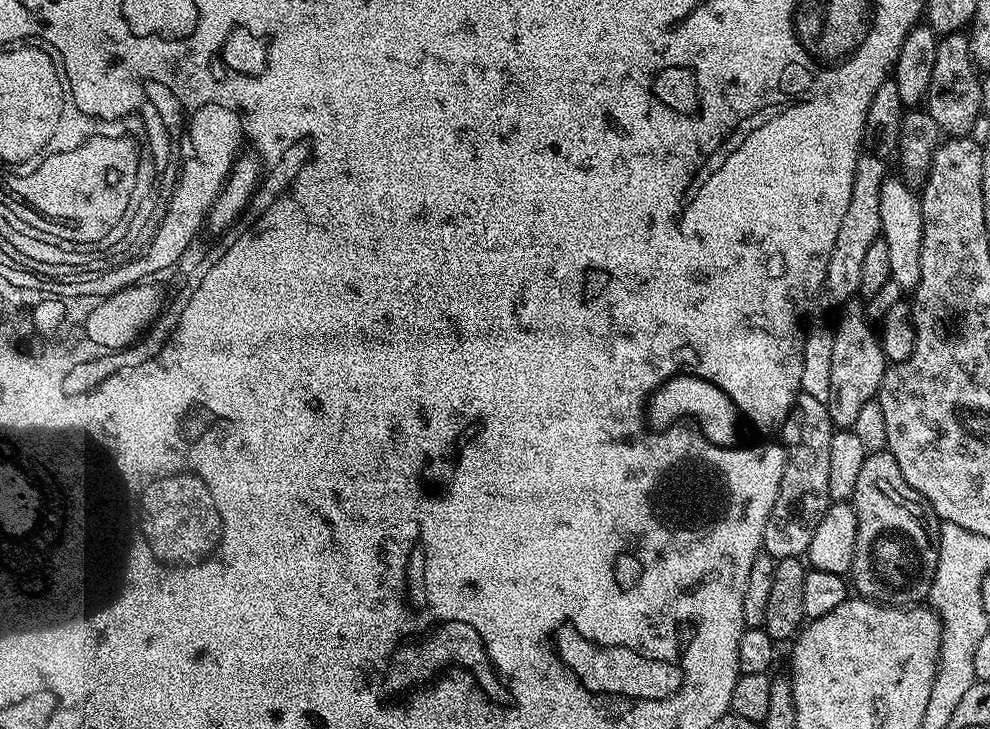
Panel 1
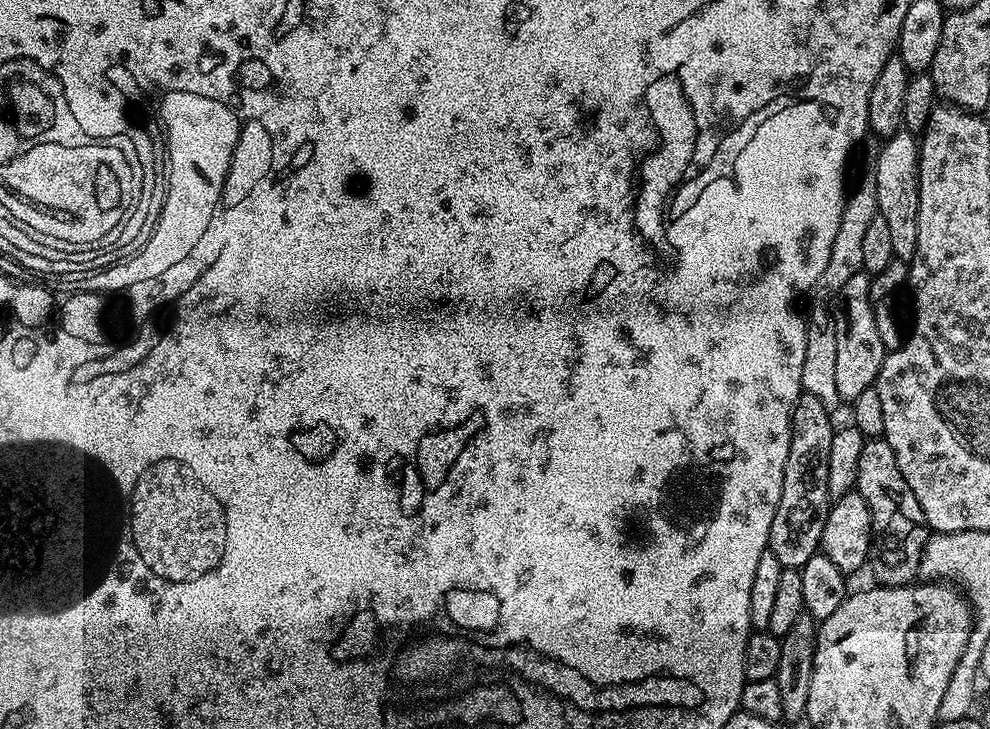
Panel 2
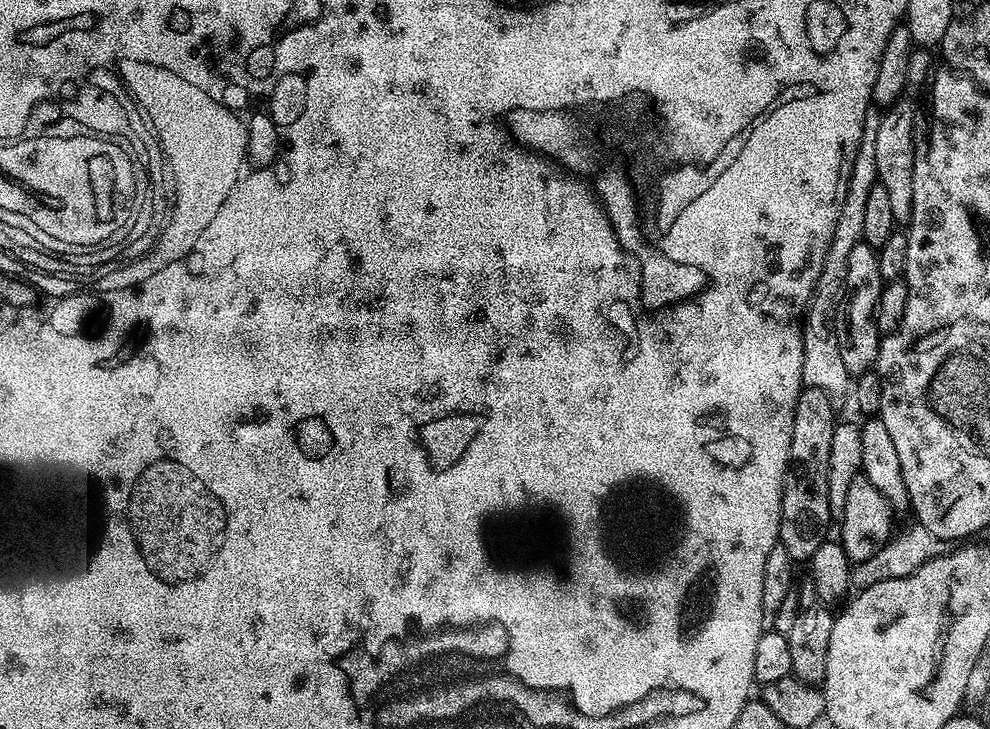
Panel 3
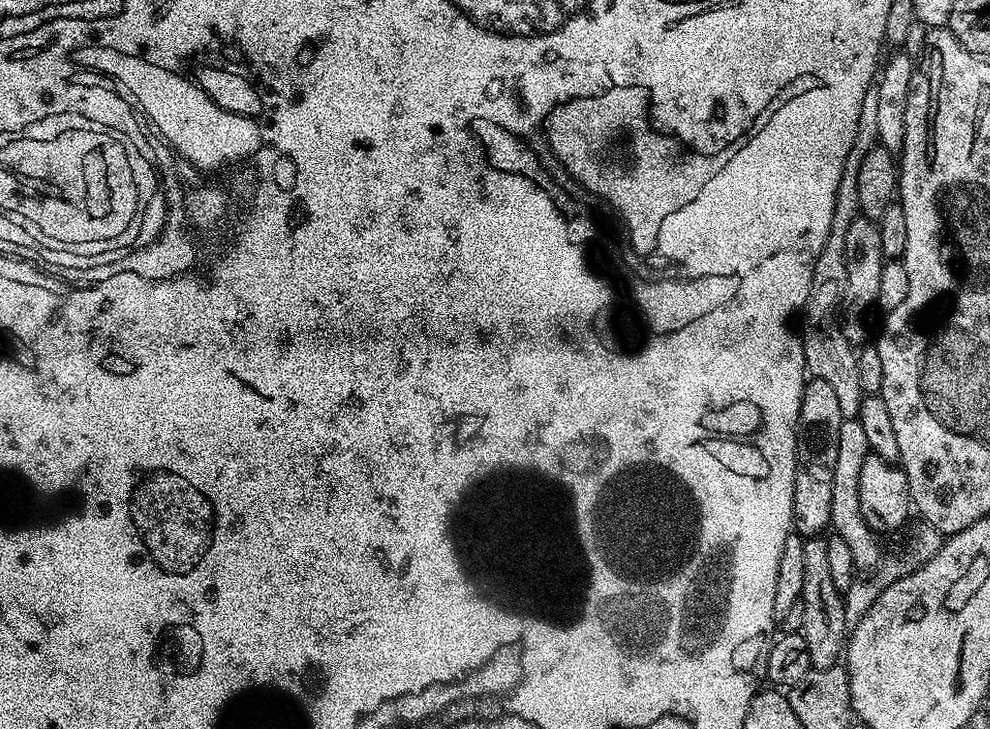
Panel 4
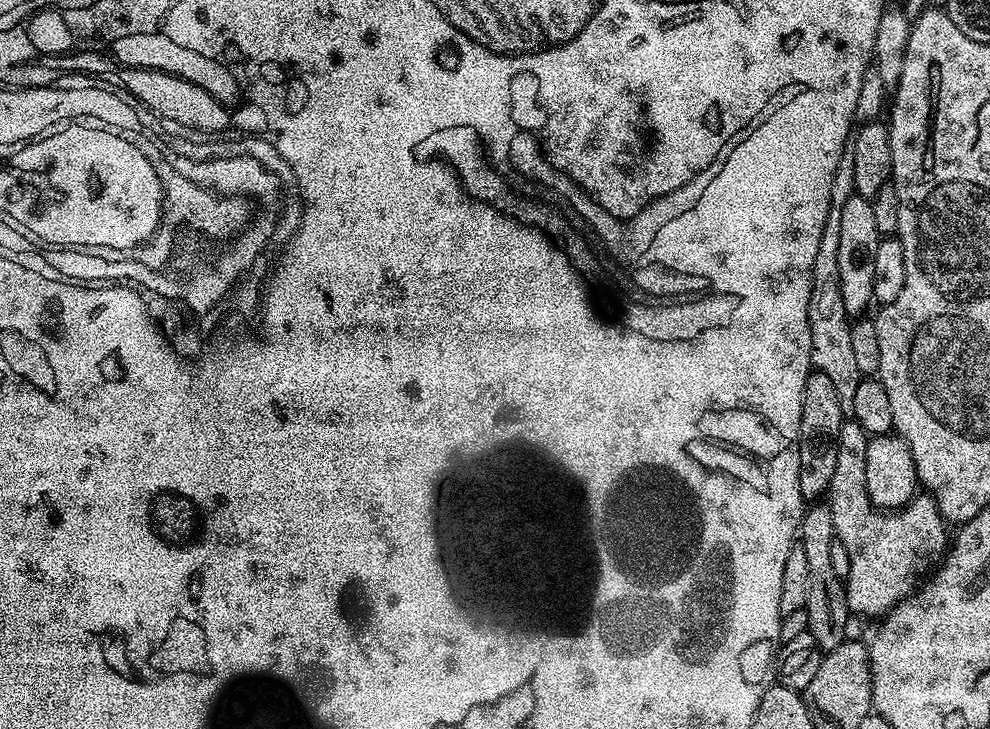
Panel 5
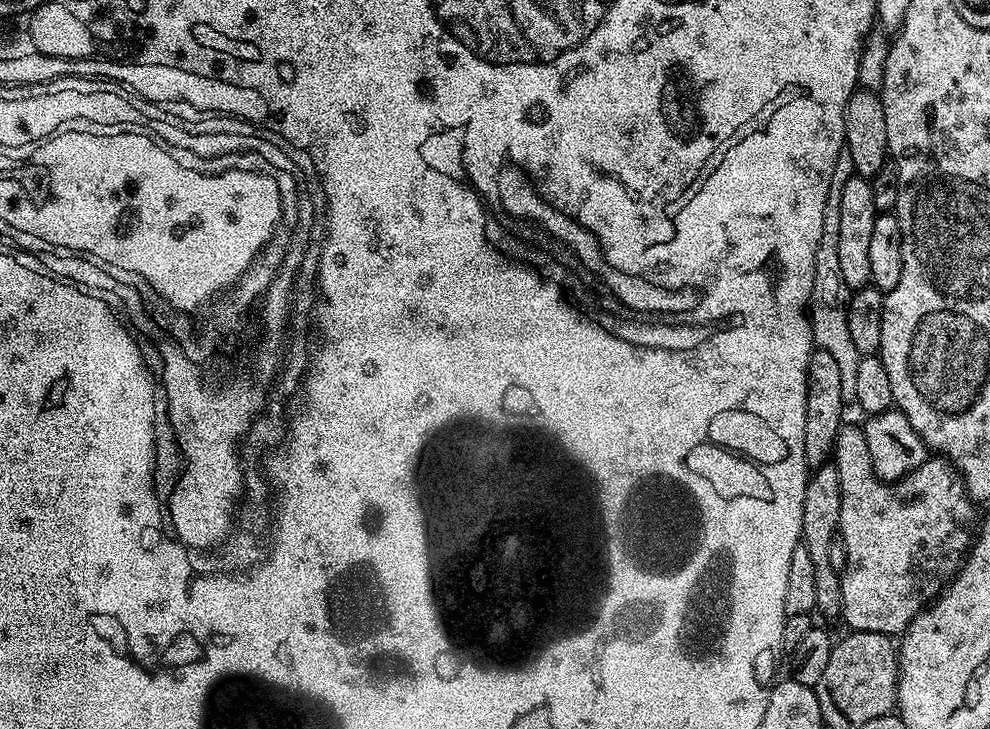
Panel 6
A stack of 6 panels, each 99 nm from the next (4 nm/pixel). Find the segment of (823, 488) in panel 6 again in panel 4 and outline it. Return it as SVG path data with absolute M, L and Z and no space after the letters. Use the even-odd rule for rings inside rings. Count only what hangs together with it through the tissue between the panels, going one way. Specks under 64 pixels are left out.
M808 538L802 550L804 573L802 581L802 626L800 635L806 638L806 654L810 654L812 668L834 668L841 663L846 652L850 625L844 609L844 596L830 579L830 565L826 555L827 539Z

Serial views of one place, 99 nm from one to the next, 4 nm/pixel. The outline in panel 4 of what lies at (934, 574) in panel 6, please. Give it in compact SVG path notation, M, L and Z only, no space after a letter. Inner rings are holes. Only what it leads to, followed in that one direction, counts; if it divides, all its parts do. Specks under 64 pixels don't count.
M860 419L844 420L842 430L838 430L838 459L834 462L834 490L830 490L830 518L832 519L830 528L835 535L844 539L846 546L850 546L850 554L854 554L854 562L860 570L872 570L882 559L880 544L876 541L879 539L869 533L858 502L858 482L862 474L862 462L869 454L870 449Z

